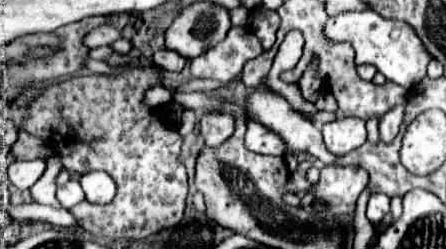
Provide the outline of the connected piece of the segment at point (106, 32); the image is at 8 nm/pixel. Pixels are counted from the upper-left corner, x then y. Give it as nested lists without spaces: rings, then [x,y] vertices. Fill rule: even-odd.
[[[101,25],[101,27],[95,27],[93,31],[89,31],[85,37],[83,37],[83,45],[93,49],[93,47],[101,47],[101,45],[111,45],[115,39],[119,39],[121,33],[111,27],[111,25]]]

